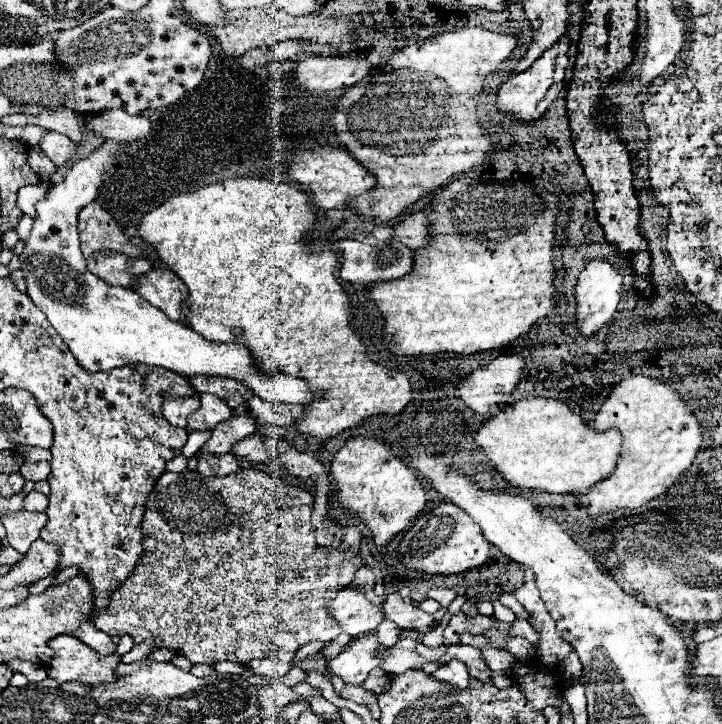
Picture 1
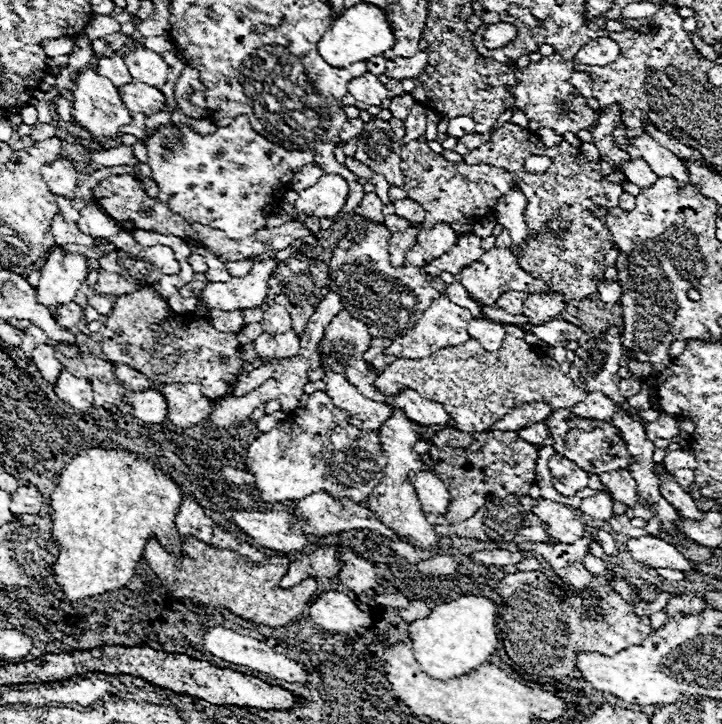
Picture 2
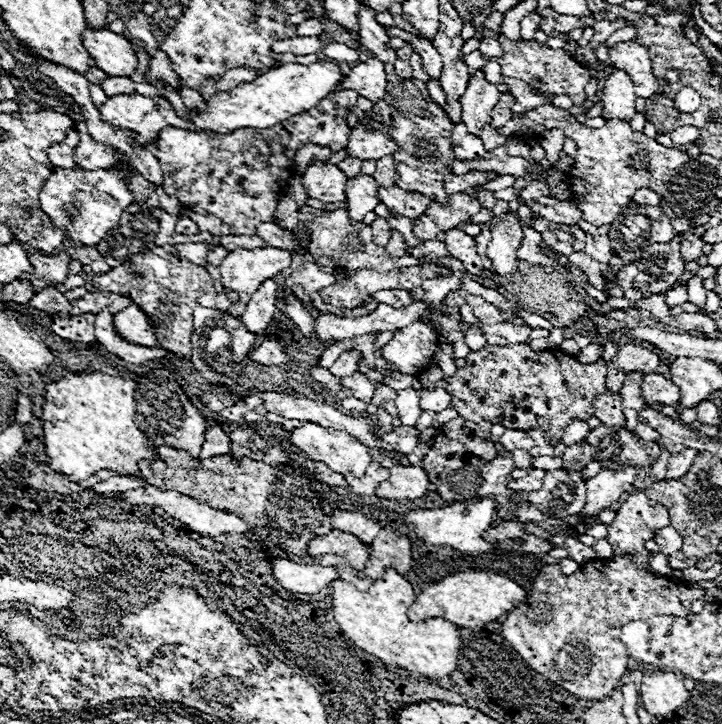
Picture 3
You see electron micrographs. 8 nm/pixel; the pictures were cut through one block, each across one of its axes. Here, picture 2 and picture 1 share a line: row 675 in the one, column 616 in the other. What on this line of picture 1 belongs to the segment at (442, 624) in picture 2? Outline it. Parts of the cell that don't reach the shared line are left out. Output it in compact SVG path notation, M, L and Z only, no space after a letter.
M524 398L486 420L476 434L476 444L486 452L488 462L504 476L504 480L510 482L510 486L540 488L544 492L560 494L582 494L588 492L590 486L606 480L610 472L614 472L618 452L622 450L622 434L618 434L616 428L594 432L594 428L590 428L590 424L582 420L580 414L572 412L560 400Z

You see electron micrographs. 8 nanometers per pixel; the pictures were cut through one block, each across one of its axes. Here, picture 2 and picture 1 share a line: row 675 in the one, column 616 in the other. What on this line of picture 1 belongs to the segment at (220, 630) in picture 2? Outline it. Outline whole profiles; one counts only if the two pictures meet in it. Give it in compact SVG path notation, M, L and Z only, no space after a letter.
M594 258L580 272L576 282L576 302L578 302L578 328L584 336L592 336L600 326L604 326L616 312L622 294L622 274L620 270L606 258Z

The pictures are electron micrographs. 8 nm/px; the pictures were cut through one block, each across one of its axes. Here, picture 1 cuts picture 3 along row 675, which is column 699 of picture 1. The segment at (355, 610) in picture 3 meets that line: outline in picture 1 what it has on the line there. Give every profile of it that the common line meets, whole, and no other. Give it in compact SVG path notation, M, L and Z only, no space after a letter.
M630 376L616 384L590 424L596 430L616 426L624 436L616 472L580 496L580 506L586 506L592 516L616 508L638 508L664 494L702 448L702 426L690 402L680 398L670 384L650 376Z

